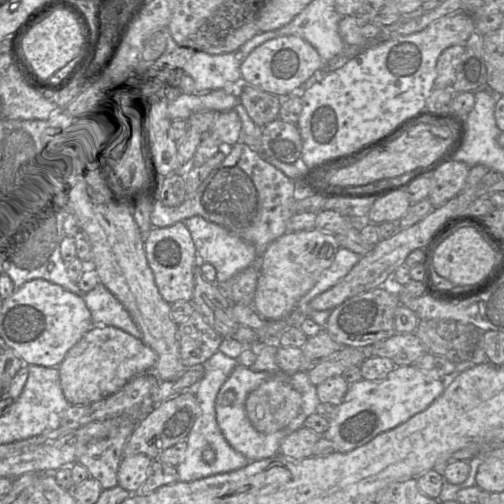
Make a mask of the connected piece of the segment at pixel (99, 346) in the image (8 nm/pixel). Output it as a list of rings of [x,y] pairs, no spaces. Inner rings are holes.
[[[95,325],[67,352],[59,364],[63,394],[72,405],[99,401],[122,388],[131,376],[153,370],[157,354],[141,339],[109,325]]]

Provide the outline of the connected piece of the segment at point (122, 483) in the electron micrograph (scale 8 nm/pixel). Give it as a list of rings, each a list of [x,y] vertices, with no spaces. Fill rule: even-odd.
[[[145,454],[123,457],[117,472],[118,485],[130,493],[137,492],[148,477],[152,461]]]

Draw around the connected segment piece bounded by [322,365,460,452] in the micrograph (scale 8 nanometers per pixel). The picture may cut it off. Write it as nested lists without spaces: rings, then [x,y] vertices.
[[[414,365],[395,366],[382,380],[365,380],[349,384],[342,402],[335,407],[335,416],[329,420],[329,428],[322,435],[332,441],[336,452],[356,449],[378,434],[393,429],[412,416],[427,409],[460,372],[447,376],[428,374]]]

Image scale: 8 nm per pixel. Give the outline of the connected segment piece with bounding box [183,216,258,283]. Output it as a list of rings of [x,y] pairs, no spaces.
[[[200,216],[190,217],[183,223],[190,232],[199,261],[210,263],[216,269],[216,283],[229,280],[258,260],[258,251],[253,244],[244,241],[218,224]]]

